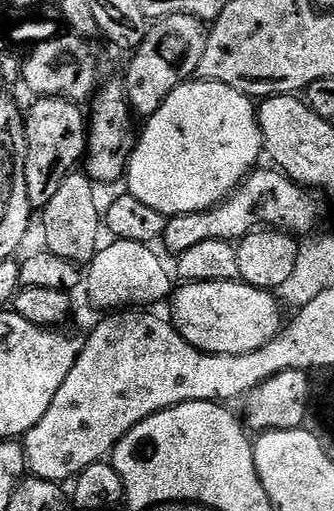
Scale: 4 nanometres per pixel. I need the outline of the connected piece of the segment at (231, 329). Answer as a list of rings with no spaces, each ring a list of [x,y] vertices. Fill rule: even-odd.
[[[242,281],[230,283],[183,283],[182,286],[170,296],[171,315],[170,322],[198,351],[204,351],[210,355],[240,355],[261,349],[269,340],[279,334],[285,323],[285,315],[279,312],[280,300],[272,292],[262,291],[256,287],[250,287]]]

